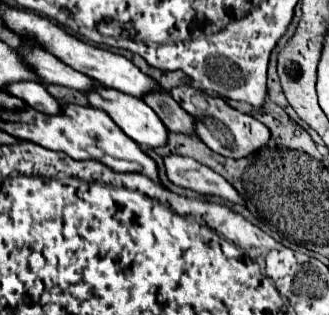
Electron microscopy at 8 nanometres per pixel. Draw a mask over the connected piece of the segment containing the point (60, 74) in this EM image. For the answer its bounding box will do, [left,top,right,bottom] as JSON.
[20,47,100,93]

